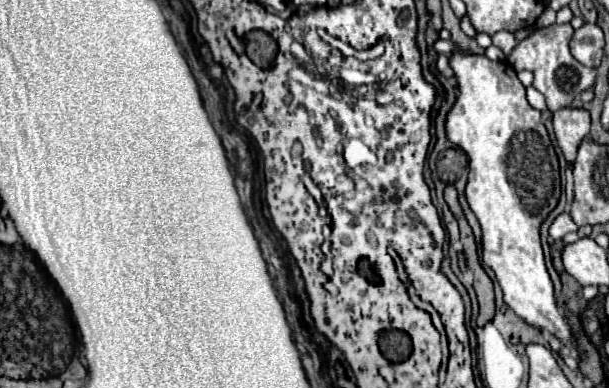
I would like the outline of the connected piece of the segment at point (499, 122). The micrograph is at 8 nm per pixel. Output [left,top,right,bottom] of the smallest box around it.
[447,52,577,348]

